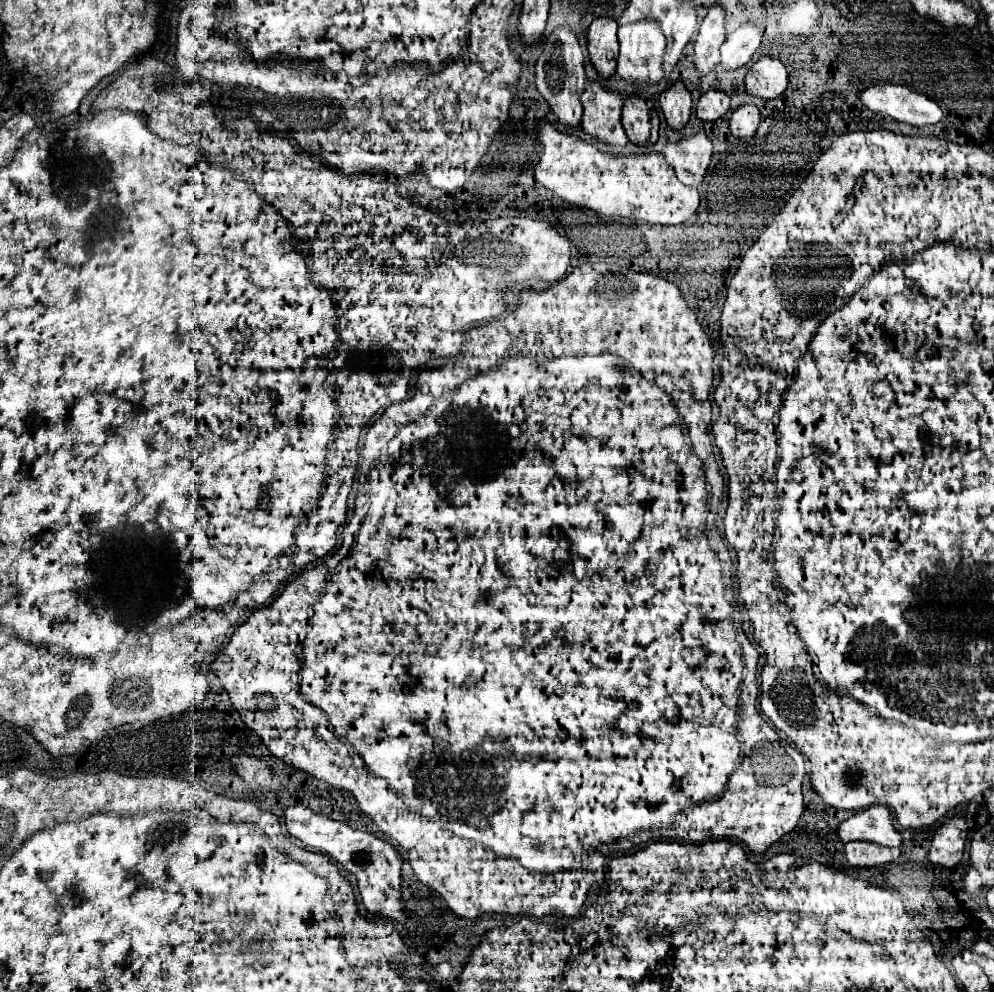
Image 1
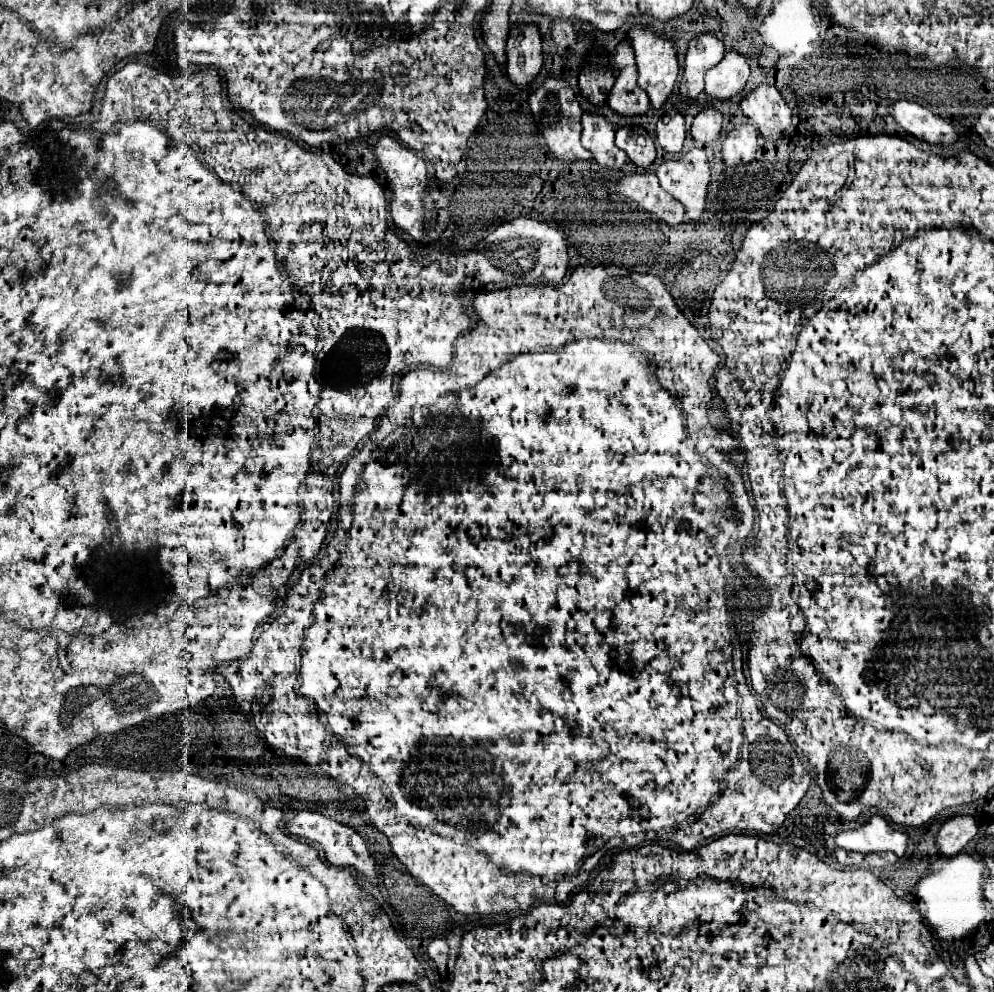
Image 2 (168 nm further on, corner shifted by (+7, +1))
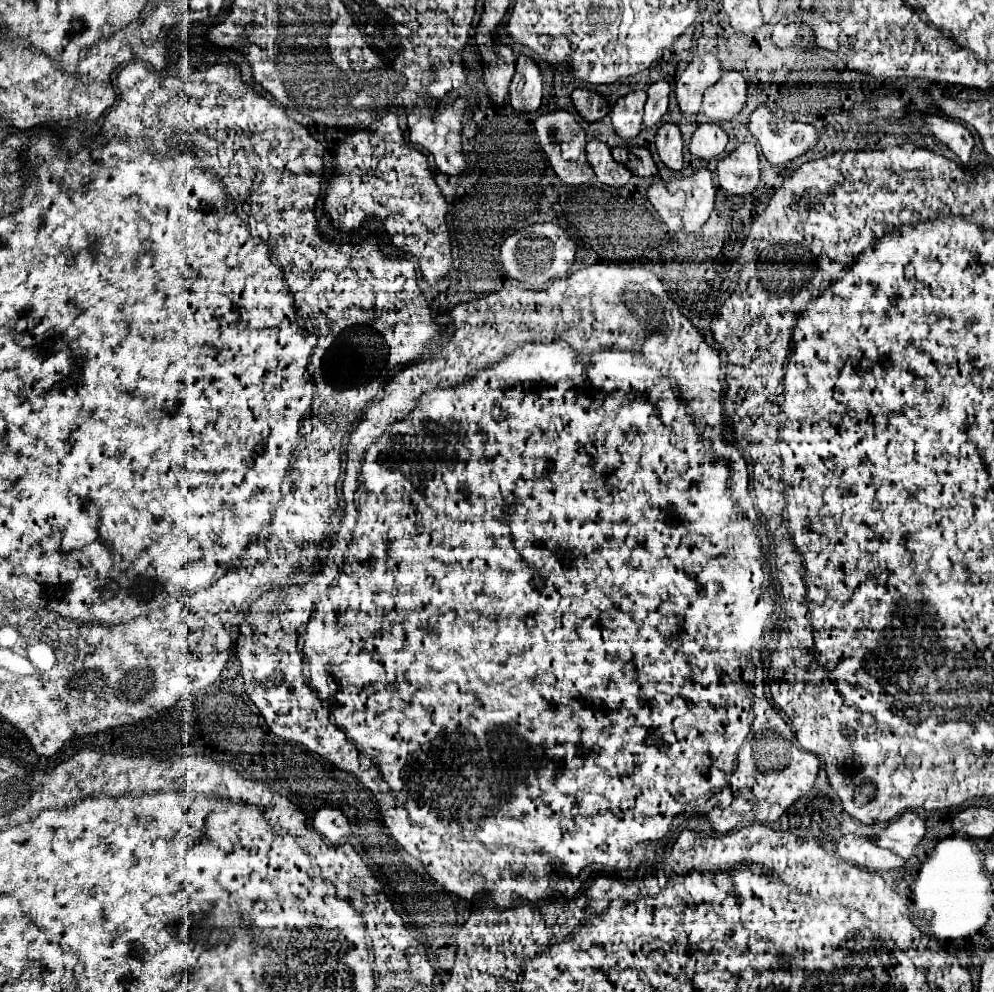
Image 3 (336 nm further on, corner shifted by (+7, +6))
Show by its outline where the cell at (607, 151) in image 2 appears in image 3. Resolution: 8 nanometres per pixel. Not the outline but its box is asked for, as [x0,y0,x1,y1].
[586,139,632,187]

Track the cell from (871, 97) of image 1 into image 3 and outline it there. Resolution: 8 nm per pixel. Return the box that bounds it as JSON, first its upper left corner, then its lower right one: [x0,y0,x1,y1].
[926,115,974,163]

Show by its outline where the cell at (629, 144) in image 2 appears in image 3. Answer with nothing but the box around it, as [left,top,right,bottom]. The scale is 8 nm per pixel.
[612,147,658,177]

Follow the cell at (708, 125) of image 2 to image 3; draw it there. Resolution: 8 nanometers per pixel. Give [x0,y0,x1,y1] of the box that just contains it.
[688,123,728,161]

